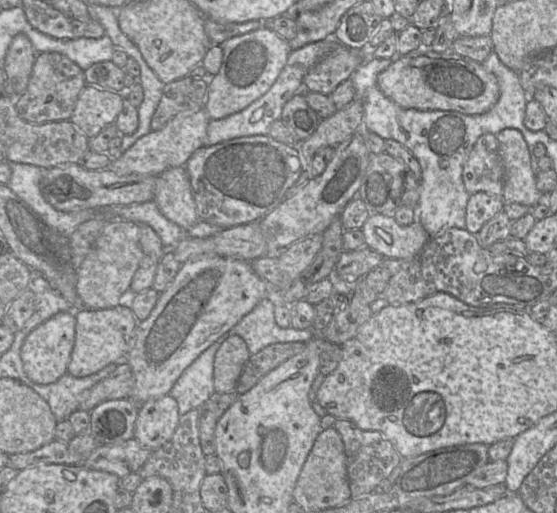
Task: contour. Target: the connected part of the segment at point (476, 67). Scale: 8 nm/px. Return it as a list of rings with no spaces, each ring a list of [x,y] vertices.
[[[422,44],[406,55],[396,56],[379,74],[377,86],[387,98],[405,109],[457,111],[466,115],[487,112],[500,95],[497,78],[481,63],[453,51],[438,53]]]

